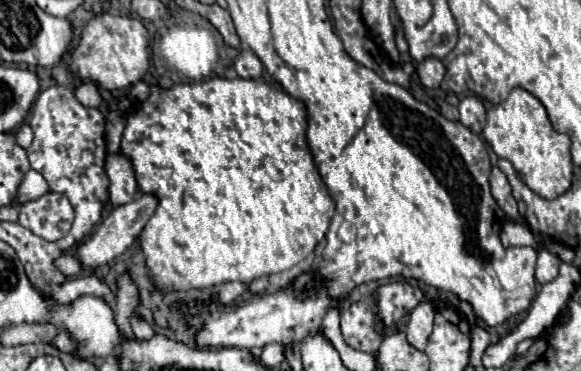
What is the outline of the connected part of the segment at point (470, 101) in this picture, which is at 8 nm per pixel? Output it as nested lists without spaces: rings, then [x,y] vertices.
[[[465,98],[459,104],[461,110],[461,122],[475,133],[481,133],[486,119],[486,108],[479,98]]]

